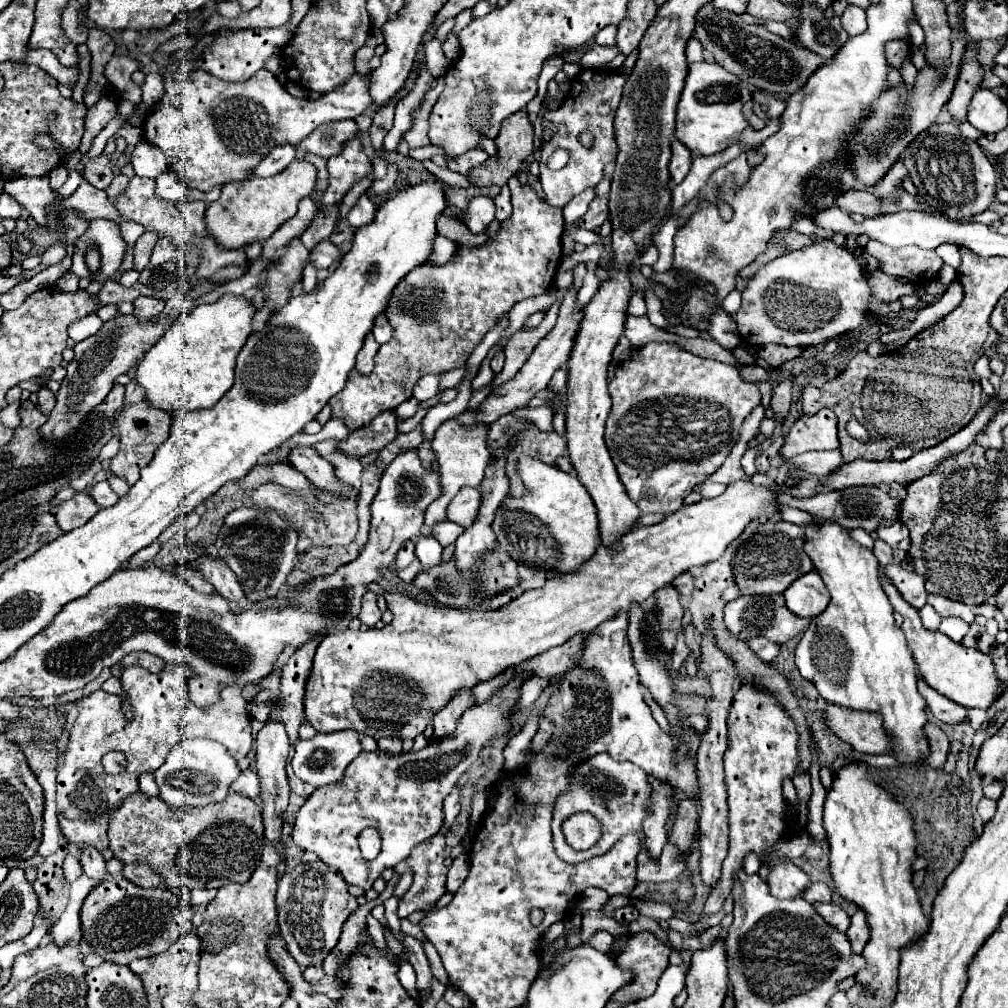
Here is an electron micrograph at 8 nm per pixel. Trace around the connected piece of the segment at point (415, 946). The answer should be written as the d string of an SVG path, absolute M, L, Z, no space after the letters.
M404 936L404 944L406 948L410 950L410 964L414 966L416 970L416 988L418 990L424 990L424 988L430 988L430 980L432 980L432 972L430 972L430 964L428 964L428 958L424 954L424 948L418 940L414 940L412 936Z

